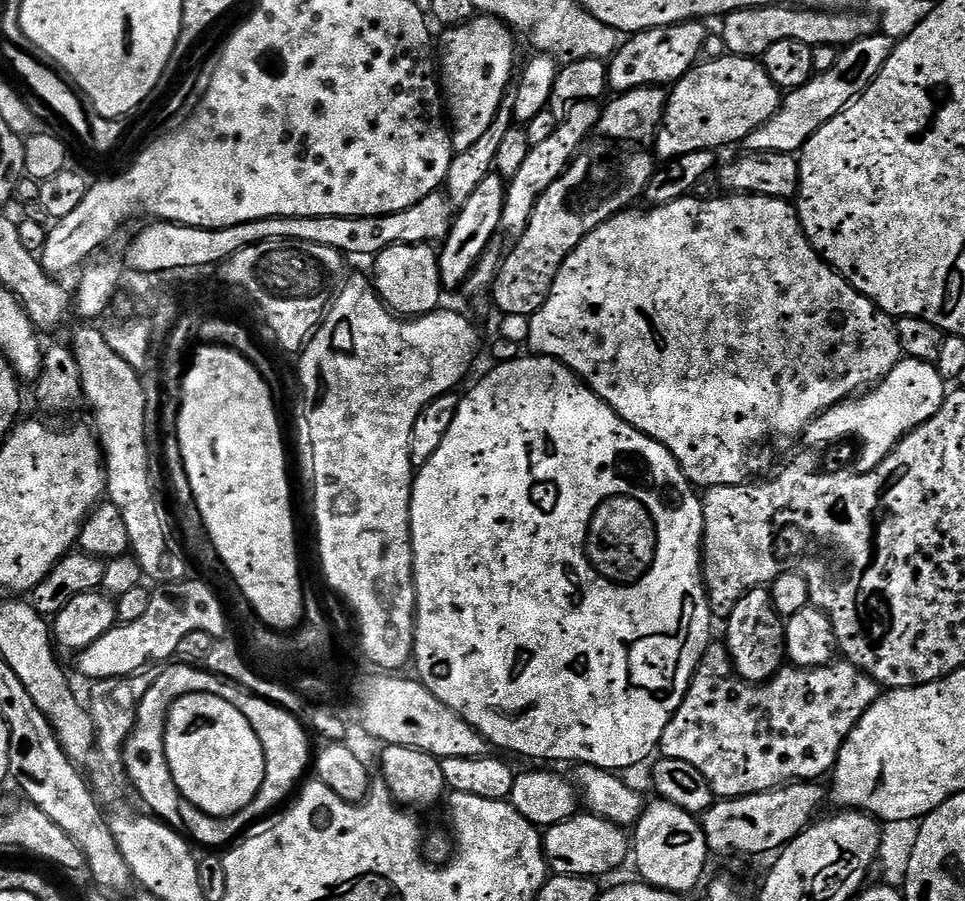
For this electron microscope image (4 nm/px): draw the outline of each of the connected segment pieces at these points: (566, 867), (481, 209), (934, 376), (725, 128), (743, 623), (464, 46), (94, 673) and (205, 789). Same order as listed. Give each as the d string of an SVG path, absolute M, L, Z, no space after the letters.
M577 814L568 820L563 820L552 825L543 833L544 858L548 862L549 869L558 876L578 876L581 878L601 878L608 876L615 868L620 868L624 864L624 859L630 856L630 836L623 827L612 824L608 820L603 820L601 816L591 814Z
M493 174L482 178L482 183L474 189L474 194L470 194L470 198L466 198L466 202L459 205L452 222L452 229L448 231L448 236L442 241L442 247L438 252L440 283L445 289L456 288L459 284L461 287L467 283L478 258L493 243L492 235L501 231L500 219L504 209L505 191L505 177Z
M902 358L894 366L894 370L890 370L890 374L871 390L843 400L817 416L804 429L802 436L812 444L832 444L847 436L857 436L861 440L860 457L854 468L857 472L869 472L896 449L898 442L906 434L934 418L945 399L946 381L935 364Z
M725 54L718 60L705 59L691 68L686 75L671 85L664 106L664 122L656 133L654 147L657 157L664 156L665 161L674 160L682 154L703 152L705 150L721 150L727 144L739 145L758 126L762 126L780 108L781 89L766 74L763 63L759 59L746 56Z
M767 587L755 588L747 592L726 617L728 640L726 647L728 657L736 673L749 684L762 684L771 680L780 671L786 660L784 651L785 621L772 605L772 593Z
M477 14L464 24L445 27L443 32L444 37L438 40L438 79L446 97L452 146L461 152L470 150L485 130L490 130L490 122L498 114L498 106L517 71L516 40L508 24L487 14Z
M185 578L176 584L157 587L152 592L146 614L129 624L117 623L116 627L102 634L98 642L75 657L77 670L88 682L123 680L157 662L171 661L178 650L178 642L182 642L186 634L194 634L194 630L202 630L214 638L223 637L228 620L215 590L200 580L192 579Z
M205 692L178 698L164 724L164 749L181 797L206 815L225 818L257 803L267 760L258 734L254 734L250 722L230 702Z

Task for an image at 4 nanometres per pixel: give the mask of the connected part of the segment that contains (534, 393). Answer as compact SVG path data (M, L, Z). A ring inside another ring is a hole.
M524 354L524 355L521 355L521 356L520 356L520 357L519 357L519 358L517 358L517 359L515 359L515 360L506 360L506 361L503 361L503 362L500 362L500 363L497 363L497 364L496 364L496 365L495 365L495 367L496 367L496 369L494 369L494 370L493 370L493 372L488 372L488 373L486 373L486 374L485 374L485 376L484 376L484 377L482 377L482 378L481 378L481 380L480 380L480 381L478 381L478 382L477 382L477 384L476 384L476 385L474 385L474 386L473 386L473 388L472 388L472 389L470 389L470 390L469 390L469 392L468 392L468 393L466 393L466 394L465 394L465 393L463 393L463 396L462 396L462 399L461 399L461 401L460 401L460 405L459 405L459 406L458 406L458 414L454 414L454 422L450 422L450 430L446 430L446 438L442 438L442 446L438 446L438 450L434 450L434 454L430 454L430 458L429 458L429 459L428 459L428 460L427 460L427 462L426 462L426 463L425 463L425 464L423 464L423 466L422 466L422 467L420 467L420 468L419 468L419 469L418 469L418 471L417 471L417 472L416 472L416 473L415 473L415 476L414 476L414 479L413 479L413 481L412 481L412 497L411 497L411 498L410 498L410 530L411 530L411 531L412 531L412 577L413 577L413 578L414 578L414 590L415 590L415 591L416 591L416 633L415 633L415 634L414 634L414 646L413 646L413 647L412 647L412 655L413 655L413 657L414 657L414 668L415 668L415 664L416 664L416 672L417 672L417 673L416 673L416 672L415 672L415 675L416 675L416 676L417 676L417 677L418 677L418 679L419 679L419 681L420 681L420 683L422 683L422 684L424 684L424 685L425 685L425 686L426 686L426 690L430 690L430 694L434 694L434 698L438 698L438 702L442 702L442 703L443 703L443 704L445 704L445 705L446 705L446 706L450 706L450 710L454 710L454 711L455 711L455 712L457 712L457 713L458 713L458 714L459 714L459 716L461 716L461 717L462 717L462 718L463 718L463 720L465 720L465 721L466 721L466 722L470 722L470 726L474 726L474 730L478 730L478 734L482 734L482 735L483 735L483 736L484 736L484 737L486 737L486 738L487 738L487 739L488 739L488 742L489 742L489 745L492 745L492 746L493 746L493 747L494 747L494 748L495 748L495 749L496 749L496 747L498 747L498 748L505 748L505 750L506 750L506 751L508 751L508 752L513 752L513 754L514 754L514 755L516 755L516 756L529 756L529 758L530 758L530 759L532 759L532 760L577 760L577 761L576 761L576 762L575 762L575 763L576 763L576 764L577 764L577 765L580 765L580 766L587 766L587 767L589 767L589 768L603 768L603 769L604 769L604 771L606 771L606 772L615 772L615 773L619 773L619 772L620 772L620 771L621 771L621 769L620 769L620 768L632 768L632 767L634 767L634 766L635 766L635 764L640 764L640 763L642 763L642 762L643 762L643 760L644 760L644 759L646 759L646 758L647 758L647 756L648 756L648 755L650 755L650 754L651 754L651 752L653 752L653 753L655 753L655 752L656 752L656 751L657 751L657 749L659 749L659 746L660 746L660 739L661 739L661 738L662 738L662 734L663 734L663 733L664 733L664 731L665 731L665 730L666 730L666 726L667 726L667 725L668 725L668 723L669 723L669 722L670 722L670 718L674 718L674 714L675 714L675 713L676 713L676 711L677 711L677 710L678 710L678 706L682 706L682 698L683 698L683 697L684 697L684 695L685 695L685 694L686 694L686 690L687 690L687 689L688 689L688 687L689 687L689 686L690 686L690 682L691 682L691 681L692 681L692 675L694 675L694 674L695 674L695 673L696 673L696 668L697 668L697 666L698 666L698 665L700 665L700 659L702 659L702 658L703 658L703 656L704 656L704 651L706 651L706 649L708 649L708 646L709 646L709 644L711 644L711 643L713 643L713 640L714 640L714 636L712 636L712 623L714 623L714 617L713 617L713 615L712 615L712 608L711 608L711 606L709 606L709 605L708 605L708 592L707 592L707 591L706 591L706 589L704 589L704 578L703 578L703 575L702 575L702 545L703 545L703 542L704 542L704 502L703 502L703 499L701 499L701 497L700 497L700 496L699 496L699 495L698 495L698 492L697 492L697 489L696 489L696 488L695 488L695 487L694 487L694 485L692 485L692 483L690 483L690 482L689 482L689 480L688 480L688 479L687 479L687 478L686 478L686 474L685 474L685 473L684 473L684 471L683 471L683 470L681 470L681 468L680 468L680 463L679 463L679 462L677 462L677 461L676 461L676 460L675 460L675 458L674 458L674 457L673 457L673 456L672 456L672 452L671 452L671 451L670 451L670 450L666 450L666 446L662 446L662 445L661 445L661 444L659 444L659 443L658 443L658 441L657 441L657 440L651 440L651 439L650 439L650 438L649 438L649 436L647 436L647 435L646 435L646 434L642 434L642 433L641 433L641 432L640 432L640 431L639 431L639 430L638 430L638 429L636 429L636 428L635 428L635 427L634 427L634 426L630 426L630 425L629 425L629 424L628 424L628 423L626 423L626 422L625 422L625 421L624 421L624 419L622 419L622 417L620 417L620 416L619 416L619 414L618 414L618 413L617 413L617 412L616 412L616 411L614 411L614 410L613 410L613 408L612 408L612 407L610 407L610 405L608 405L608 404L607 404L607 403L606 403L606 402L605 402L605 401L604 401L604 399L603 399L603 398L601 398L601 397L600 397L600 396L599 396L599 395L598 395L598 394L594 394L594 393L593 393L593 392L592 392L592 390L591 390L591 388L589 388L589 387L588 387L588 385L587 385L587 384L585 384L585 383L584 383L584 381L583 381L583 380L581 380L581 379L580 379L580 377L579 377L579 376L577 376L577 375L576 375L576 373L575 373L575 372L572 372L572 371L570 371L570 369L569 369L569 368L568 368L568 367L567 367L567 366L565 366L565 364L563 364L563 363L562 363L562 361L561 361L561 360L555 360L555 359L554 359L554 358L550 358L550 357L549 357L549 356L541 356L541 355L539 355L539 354Z

